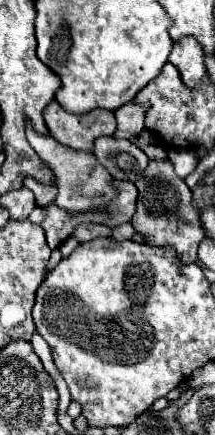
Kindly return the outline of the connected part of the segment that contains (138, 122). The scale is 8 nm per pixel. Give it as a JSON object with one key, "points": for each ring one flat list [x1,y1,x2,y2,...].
{"points":[[134,102,124,104,114,112,118,128,114,132,116,138,130,140,132,136,138,136,138,132,144,130,144,106,136,106]]}

